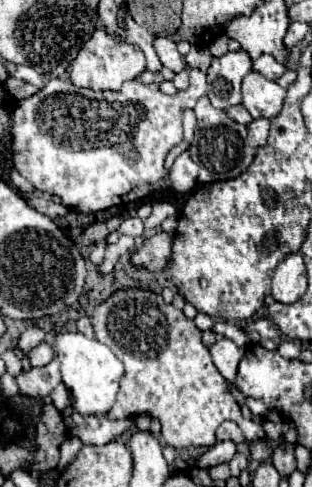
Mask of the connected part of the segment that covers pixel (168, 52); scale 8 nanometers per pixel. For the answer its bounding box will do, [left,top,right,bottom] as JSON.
[153,36,185,72]

